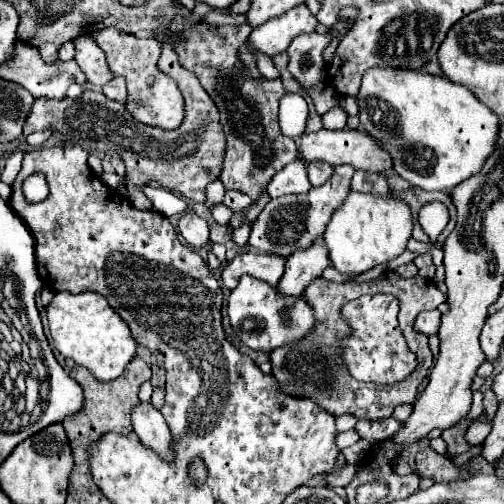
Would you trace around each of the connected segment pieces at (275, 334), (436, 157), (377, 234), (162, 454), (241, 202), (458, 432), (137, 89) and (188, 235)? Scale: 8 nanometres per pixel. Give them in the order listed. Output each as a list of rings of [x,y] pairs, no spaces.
[[[242,275],[238,287],[228,297],[228,317],[234,333],[240,337],[244,345],[254,351],[270,353],[288,341],[302,339],[312,329],[312,309],[304,303],[304,299],[280,299],[274,287],[260,283],[260,279],[252,279],[250,275]]]
[[[380,69],[364,73],[362,89],[358,95],[360,123],[362,129],[376,139],[376,143],[392,155],[394,171],[414,187],[426,191],[452,191],[464,179],[480,173],[486,159],[496,149],[496,139],[500,131],[500,119],[476,95],[464,85],[456,85],[446,77],[434,77],[426,71],[400,71],[400,69]]]
[[[352,191],[346,197],[344,205],[334,211],[322,239],[324,245],[328,247],[330,263],[340,273],[360,275],[404,253],[410,235],[412,235],[412,215],[408,207],[404,207],[404,203],[392,199],[390,195],[376,197],[376,195],[360,195]]]
[[[140,403],[132,411],[132,425],[144,447],[152,449],[160,459],[172,463],[176,459],[172,433],[158,409],[152,403]]]
[[[226,191],[224,197],[224,205],[230,207],[234,213],[242,213],[246,207],[250,207],[254,201],[248,199],[248,195],[240,193],[240,191]]]
[[[462,419],[460,423],[452,425],[450,429],[442,431],[442,439],[448,443],[448,451],[458,455],[458,453],[466,453],[468,451],[468,443],[464,439],[464,433],[466,433],[466,427],[468,427],[468,421]]]
[[[116,29],[94,31],[92,37],[98,43],[98,47],[106,53],[112,75],[114,77],[122,75],[126,79],[128,85],[128,99],[124,103],[126,111],[140,123],[160,129],[176,129],[180,125],[180,119],[184,117],[184,97],[180,95],[176,81],[168,79],[156,65],[160,57],[160,43],[154,37],[138,39],[134,35]]]
[[[184,213],[178,219],[178,233],[182,233],[186,243],[194,249],[200,249],[210,241],[208,239],[208,235],[210,235],[208,233],[208,223],[194,213]]]

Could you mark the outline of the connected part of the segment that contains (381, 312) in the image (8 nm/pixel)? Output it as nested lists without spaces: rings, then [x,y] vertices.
[[[364,295],[344,305],[344,317],[352,325],[352,337],[344,341],[344,361],[352,377],[376,385],[394,385],[414,371],[418,361],[408,349],[396,315],[398,299],[394,295]]]

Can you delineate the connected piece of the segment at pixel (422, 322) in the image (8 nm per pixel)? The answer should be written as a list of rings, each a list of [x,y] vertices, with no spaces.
[[[432,309],[432,311],[422,311],[418,317],[416,317],[416,331],[424,333],[424,335],[434,335],[438,333],[438,327],[440,327],[440,317],[442,313],[438,309]]]

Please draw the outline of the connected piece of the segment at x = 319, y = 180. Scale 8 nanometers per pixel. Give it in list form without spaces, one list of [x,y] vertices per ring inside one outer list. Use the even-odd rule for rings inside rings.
[[[312,163],[312,167],[308,167],[308,177],[312,187],[320,187],[324,185],[332,175],[332,167],[328,167],[326,163]]]

